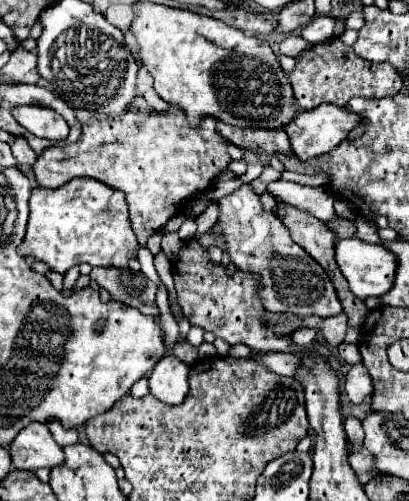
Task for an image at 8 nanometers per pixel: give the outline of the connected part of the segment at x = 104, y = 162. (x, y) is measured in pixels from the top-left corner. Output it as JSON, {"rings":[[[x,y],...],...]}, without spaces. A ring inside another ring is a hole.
{"rings":[[[138,97],[136,109],[128,111],[122,119],[92,117],[84,123],[84,135],[74,145],[48,147],[42,155],[36,157],[32,173],[36,177],[36,183],[48,189],[62,187],[64,183],[76,177],[92,177],[114,189],[124,191],[130,209],[132,229],[138,237],[138,243],[144,245],[154,231],[162,229],[166,221],[172,219],[184,207],[184,201],[188,197],[212,187],[218,173],[226,169],[230,161],[232,159],[226,151],[226,139],[218,135],[214,119],[206,117],[202,119],[202,123],[198,123],[198,127],[190,127],[190,123],[186,123],[186,117],[182,115],[182,111],[178,111],[178,107],[172,105],[168,111],[156,111],[142,97]]]}

